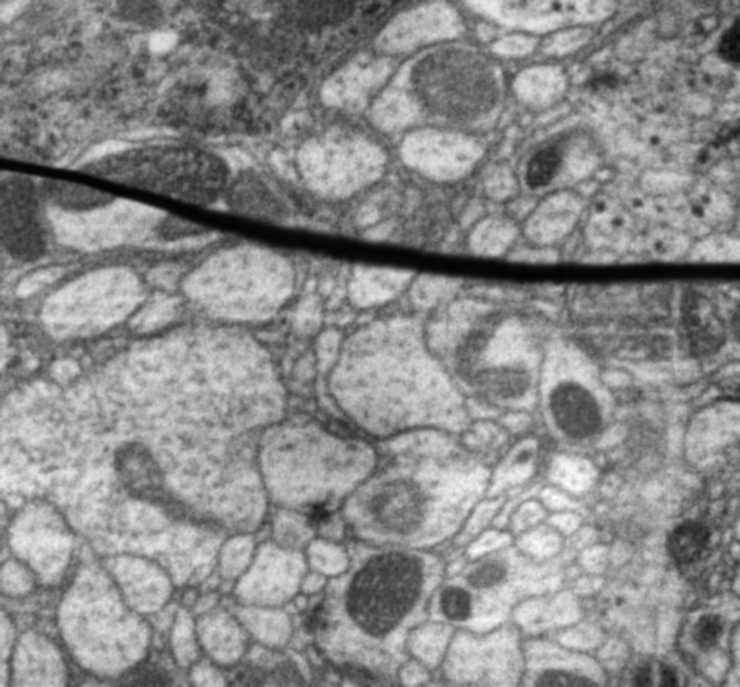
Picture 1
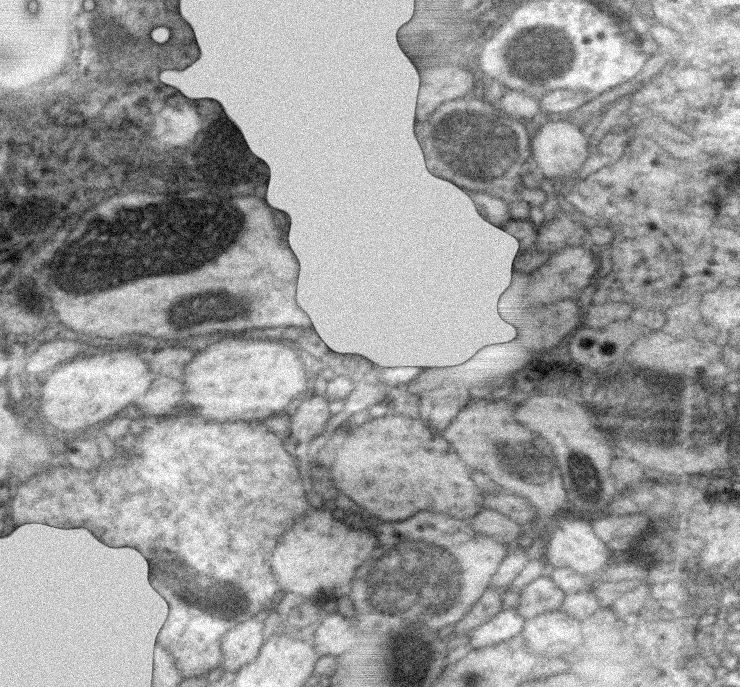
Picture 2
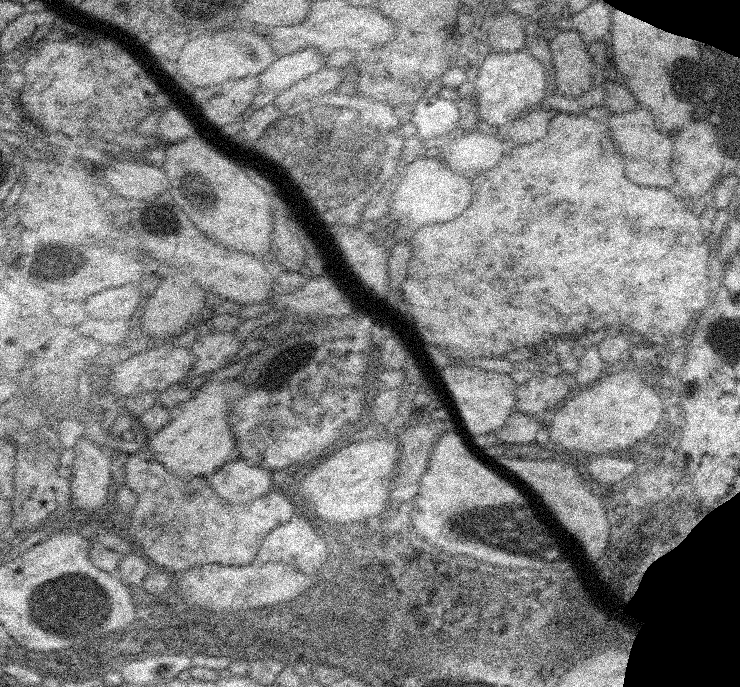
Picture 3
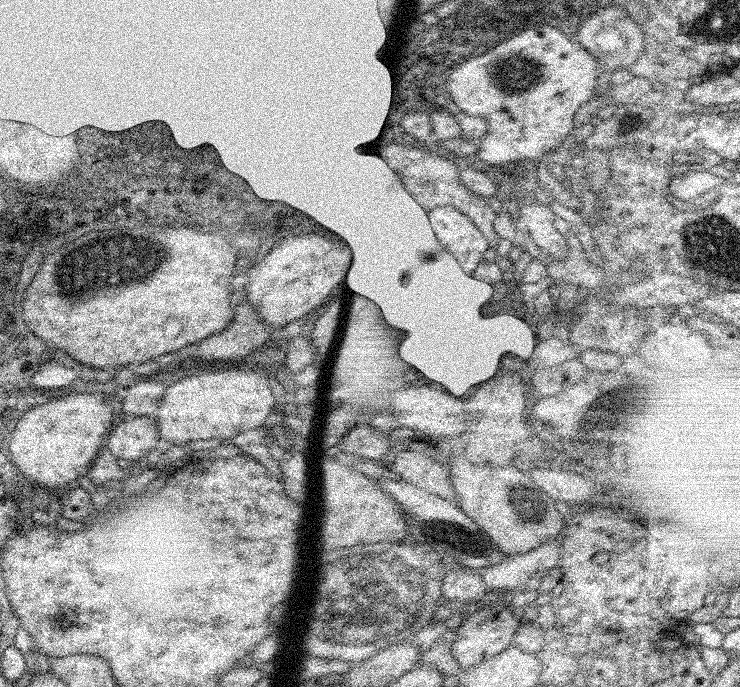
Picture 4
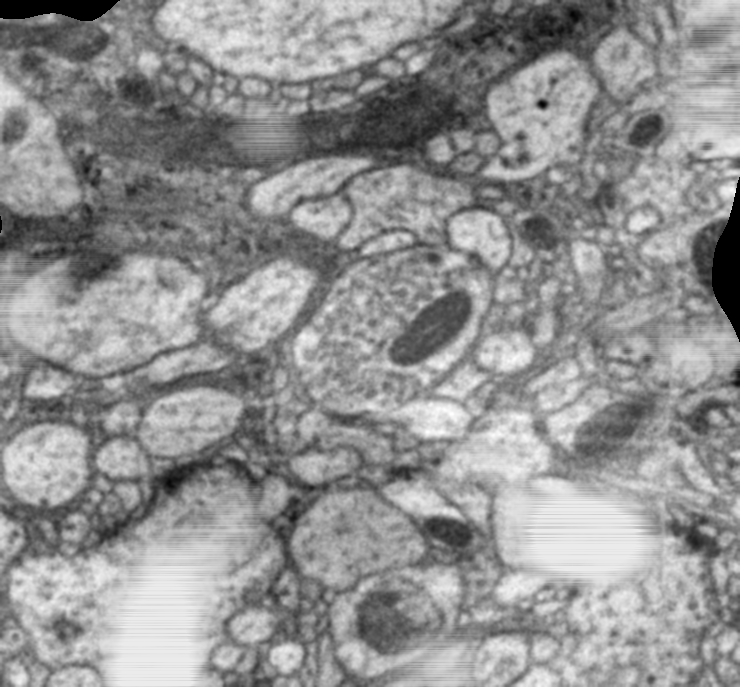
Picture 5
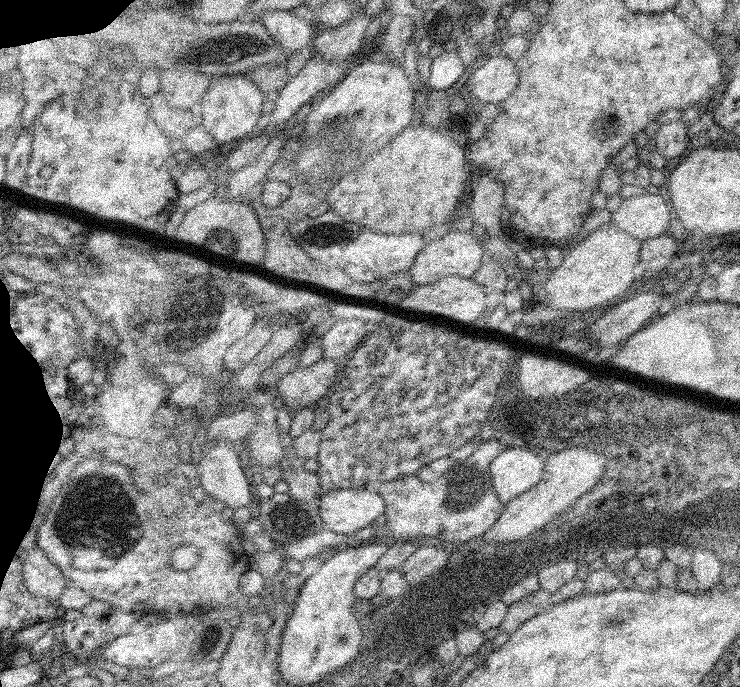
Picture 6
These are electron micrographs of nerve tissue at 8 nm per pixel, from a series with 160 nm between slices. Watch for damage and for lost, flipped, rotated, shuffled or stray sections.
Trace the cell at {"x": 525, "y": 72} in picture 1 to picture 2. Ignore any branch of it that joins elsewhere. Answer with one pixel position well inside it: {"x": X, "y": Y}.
{"x": 558, "y": 149}

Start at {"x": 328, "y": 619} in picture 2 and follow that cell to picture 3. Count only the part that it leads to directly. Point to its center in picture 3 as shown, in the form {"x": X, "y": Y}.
{"x": 435, "y": 116}

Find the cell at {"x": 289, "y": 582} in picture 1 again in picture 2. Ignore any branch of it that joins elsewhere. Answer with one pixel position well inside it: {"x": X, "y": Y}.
{"x": 284, "y": 663}

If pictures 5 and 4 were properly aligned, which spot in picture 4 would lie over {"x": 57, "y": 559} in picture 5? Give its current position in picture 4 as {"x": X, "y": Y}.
{"x": 61, "y": 547}

